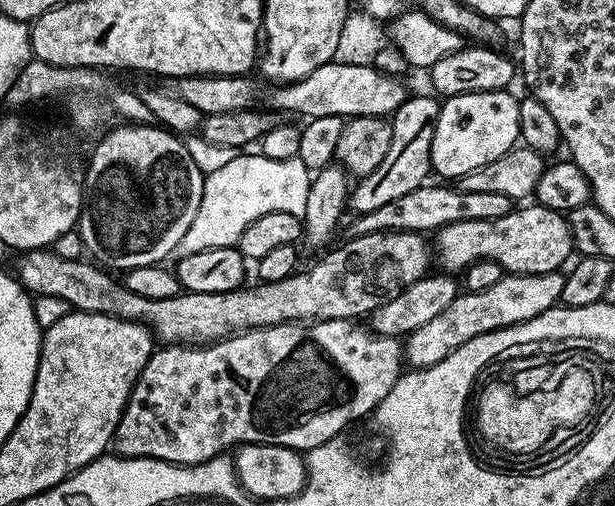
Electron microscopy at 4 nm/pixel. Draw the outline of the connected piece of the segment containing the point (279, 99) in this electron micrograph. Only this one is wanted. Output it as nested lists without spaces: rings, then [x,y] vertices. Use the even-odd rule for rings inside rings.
[[[329,63],[317,66],[313,74],[292,84],[271,86],[263,100],[268,109],[296,112],[302,118],[325,118],[326,116],[385,116],[394,117],[396,110],[405,103],[409,89],[397,76],[390,76],[372,65],[339,65]]]

